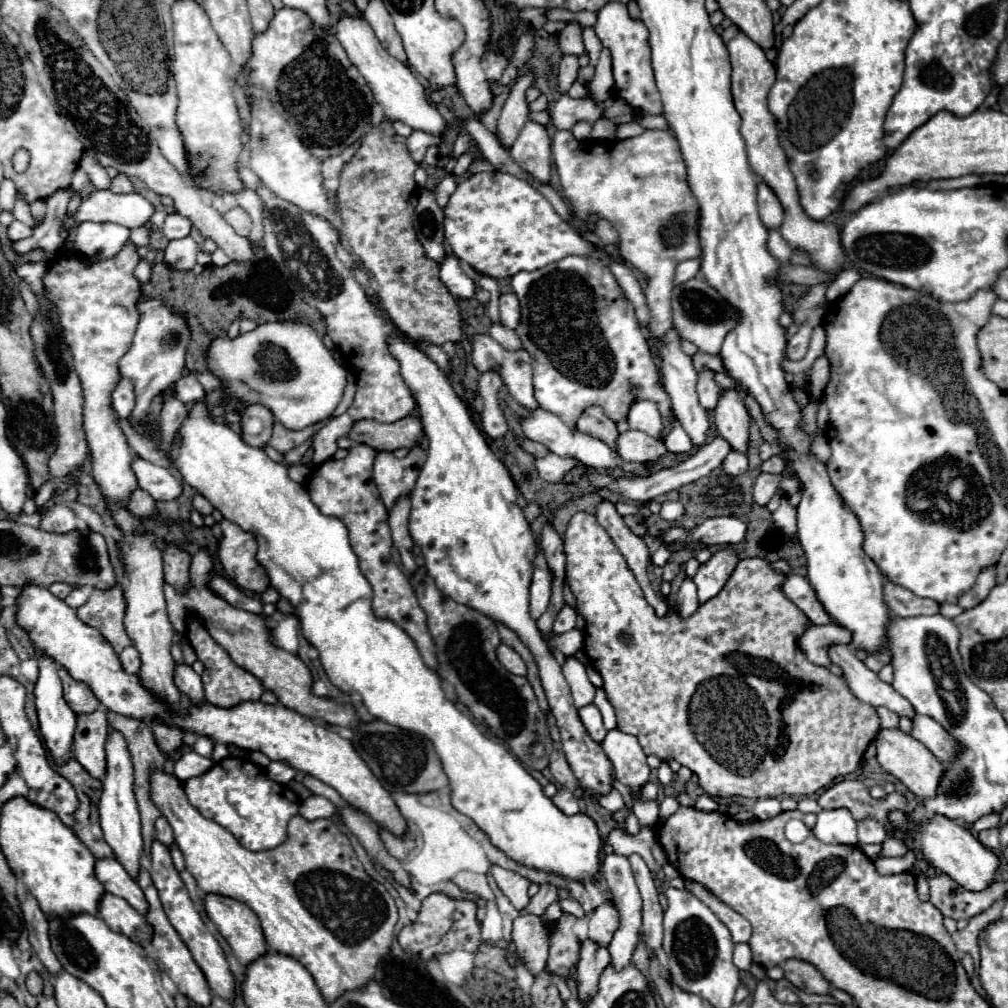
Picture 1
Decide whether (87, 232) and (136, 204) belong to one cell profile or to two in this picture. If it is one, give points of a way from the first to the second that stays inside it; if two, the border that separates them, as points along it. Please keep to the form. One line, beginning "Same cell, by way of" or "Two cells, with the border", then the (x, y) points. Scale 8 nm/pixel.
Two cells, with the border (77, 226), (86, 221), (96, 223), (112, 222), (115, 224), (120, 224), (121, 226), (125, 226), (125, 228), (130, 229)

